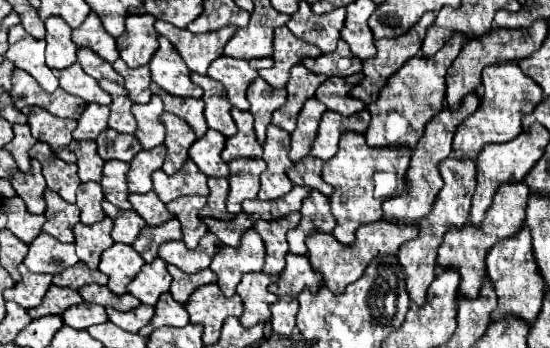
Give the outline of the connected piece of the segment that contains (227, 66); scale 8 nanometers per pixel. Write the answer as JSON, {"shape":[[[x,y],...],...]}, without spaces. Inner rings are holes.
{"shape":[[[228,56],[216,58],[210,68],[208,76],[222,82],[226,88],[226,96],[238,110],[250,110],[246,100],[246,90],[254,78],[258,78],[260,68],[270,68],[272,58],[258,58],[258,60],[236,60]]]}

